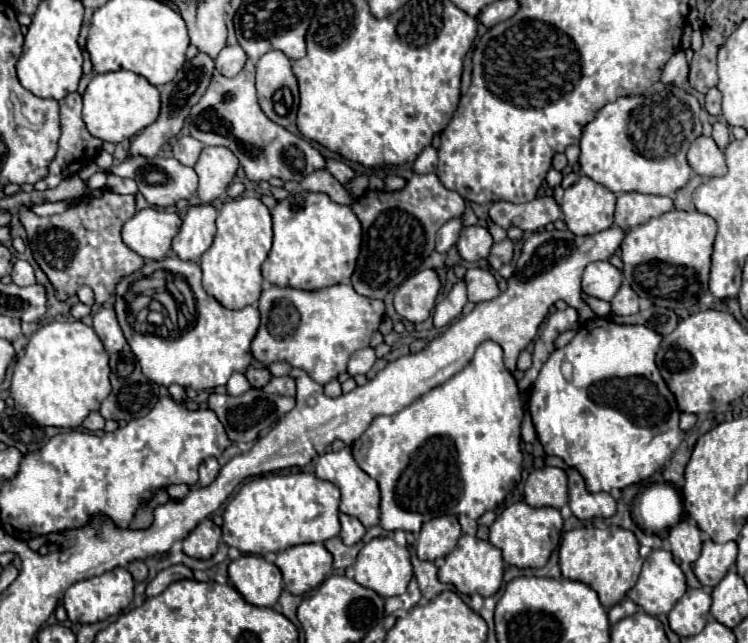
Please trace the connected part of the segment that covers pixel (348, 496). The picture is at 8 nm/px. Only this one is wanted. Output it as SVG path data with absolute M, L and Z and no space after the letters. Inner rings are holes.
M342 448L340 452L328 452L322 454L316 462L316 476L322 480L332 482L334 486L340 488L342 492L342 500L340 500L340 512L358 518L366 528L378 524L378 508L380 508L380 492L378 492L378 482L374 478L370 478L354 460L350 448Z

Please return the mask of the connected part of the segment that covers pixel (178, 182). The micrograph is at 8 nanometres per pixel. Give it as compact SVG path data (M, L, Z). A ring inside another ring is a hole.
M156 156L136 170L140 194L154 206L174 206L182 198L196 194L198 176L194 168L180 164L176 158Z

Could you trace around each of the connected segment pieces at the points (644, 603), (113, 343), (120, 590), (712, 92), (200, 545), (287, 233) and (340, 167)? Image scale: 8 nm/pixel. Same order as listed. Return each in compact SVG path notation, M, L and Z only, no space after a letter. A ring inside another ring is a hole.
M652 550L632 588L632 600L650 616L668 614L686 592L686 578L668 550Z
M100 308L94 314L94 330L100 336L108 354L120 352L126 346L126 338L118 326L118 320L116 320L116 314L112 308Z
M114 568L110 572L104 572L102 576L72 584L64 594L62 606L66 608L70 622L92 624L92 622L100 622L100 620L106 620L110 616L120 614L124 608L128 608L132 598L134 598L134 578L132 578L132 574L126 568Z
M710 88L706 92L706 100L704 100L704 108L708 110L708 114L718 116L720 114L720 102L722 102L722 94L718 88Z
M202 520L182 542L184 554L188 554L190 558L198 558L198 560L208 560L214 556L218 542L220 542L220 528L212 522L212 520Z
M302 190L278 200L272 212L274 242L262 264L262 276L276 286L320 290L346 282L354 268L362 242L362 226L350 206L336 204L328 194Z
M326 160L326 168L328 168L342 184L346 184L346 182L354 176L352 168L348 168L348 164L344 164L344 162L340 162L340 160Z

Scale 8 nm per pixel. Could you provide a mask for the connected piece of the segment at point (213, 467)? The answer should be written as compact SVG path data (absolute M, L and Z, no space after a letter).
M208 458L200 464L200 480L198 480L198 486L208 486L220 472L220 464L216 458Z

